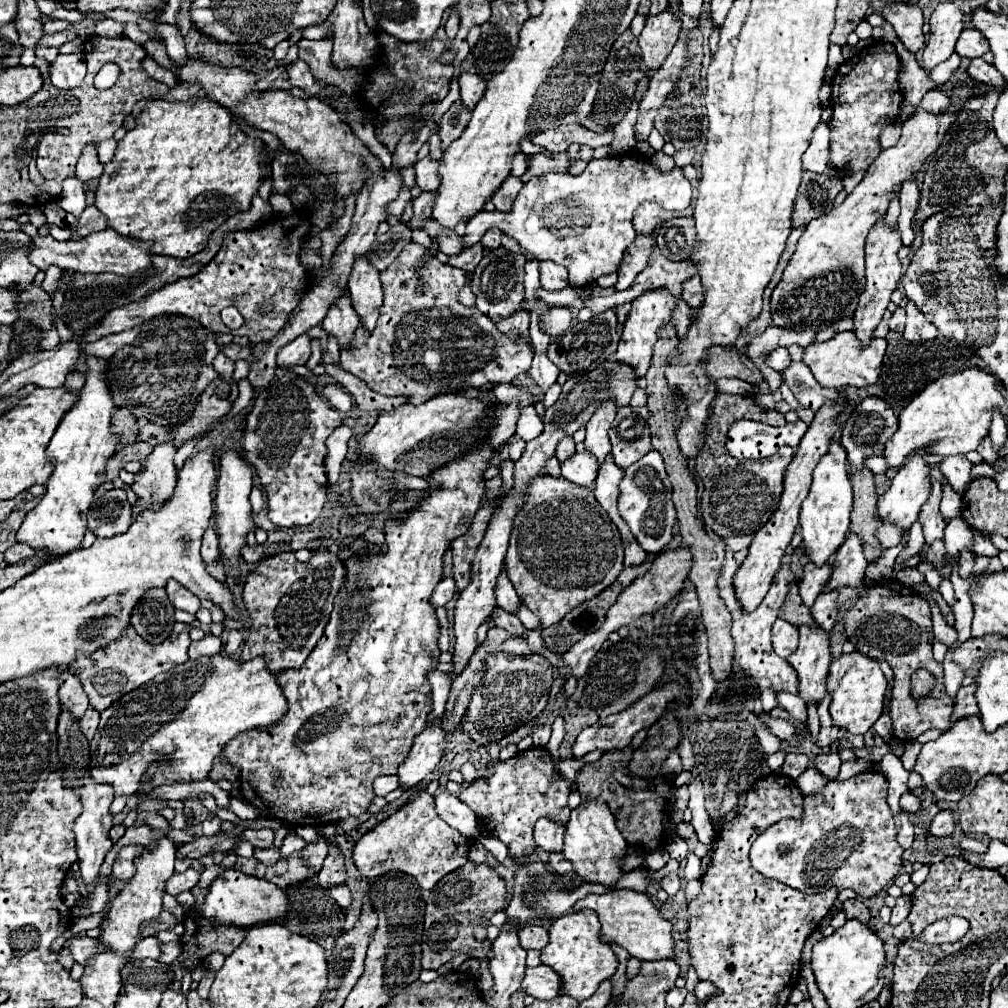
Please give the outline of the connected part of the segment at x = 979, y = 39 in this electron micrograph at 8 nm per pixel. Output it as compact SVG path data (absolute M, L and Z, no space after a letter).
M965 28L959 36L955 52L961 58L981 58L985 52L989 52L989 46L977 28Z

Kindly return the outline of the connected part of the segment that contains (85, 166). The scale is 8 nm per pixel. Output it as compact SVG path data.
M89 142L85 148L83 148L83 154L77 162L77 178L87 182L87 180L93 180L93 178L99 178L101 176L101 170L103 170L103 164L99 162L99 156L97 156L97 144L95 142Z

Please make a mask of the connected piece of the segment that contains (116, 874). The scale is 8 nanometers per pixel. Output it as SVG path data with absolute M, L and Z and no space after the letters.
M123 846L123 850L119 850L115 864L113 864L113 878L117 880L127 880L131 876L135 876L135 868L133 868L133 860L139 858L143 854L143 846Z

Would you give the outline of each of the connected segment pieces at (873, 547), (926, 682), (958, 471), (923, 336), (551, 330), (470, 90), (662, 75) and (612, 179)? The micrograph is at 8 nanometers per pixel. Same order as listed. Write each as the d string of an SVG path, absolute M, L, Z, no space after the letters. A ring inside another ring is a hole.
M849 468L849 476L853 482L853 514L851 514L851 532L863 540L863 554L869 562L877 560L883 552L877 538L873 536L875 530L881 526L879 518L875 518L877 506L877 492L873 484L873 472L863 468Z
M917 670L911 676L911 684L913 684L913 690L915 690L915 698L923 698L923 694L927 694L927 690L931 690L933 682L935 680L931 678L931 674L927 674L927 670Z
M949 456L941 462L941 472L945 474L945 478L949 480L949 484L953 486L953 490L963 496L963 492L967 490L969 482L971 482L971 462L965 458L965 456Z
M907 302L905 310L907 310L907 324L903 330L903 338L907 342L925 342L937 336L937 328L923 316L921 310L915 308L913 302Z
M547 306L549 312L545 316L541 316L539 320L539 326L541 326L541 332L545 332L551 342L555 342L559 336L563 336L573 320L569 308L563 308L563 306Z
M463 72L461 78L459 78L459 86L461 86L461 102L463 102L463 106L473 110L477 106L477 102L485 94L485 82L481 78L477 78L477 74Z
M683 18L683 30L681 30L679 44L667 56L667 62L663 62L659 72L655 72L653 78L649 80L649 88L645 90L639 102L639 116L635 122L635 140L649 138L649 132L653 130L653 118L663 106L663 102L667 100L667 96L671 94L677 82L677 76L679 76L679 70L683 68L683 62L687 56L687 34L689 30L695 30L697 24L699 22L691 22L689 18Z
M613 156L603 160L591 160L583 174L543 174L533 176L519 192L519 198L513 202L511 212L487 212L477 214L467 222L467 236L463 238L465 246L477 244L487 228L499 228L509 238L517 240L527 252L533 252L539 260L551 260L561 264L569 272L569 284L575 288L593 286L599 276L617 272L625 250L635 240L635 230L631 224L635 208L645 202L657 202L665 210L685 210L691 202L691 184L683 176L681 168L675 168L669 174L659 172L651 160L631 158L631 156Z

